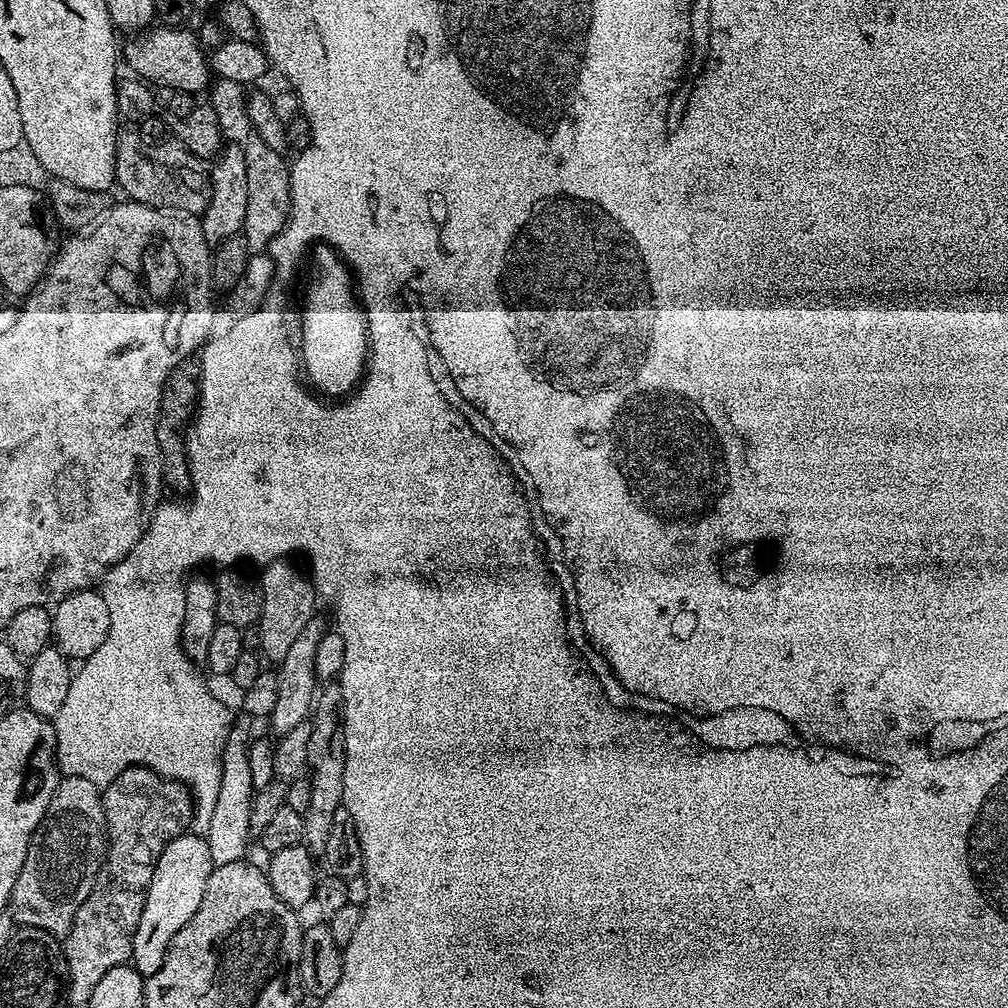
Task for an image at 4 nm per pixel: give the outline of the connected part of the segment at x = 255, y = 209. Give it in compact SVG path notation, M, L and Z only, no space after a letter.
M257 135L251 137L249 144L243 145L246 158L246 218L242 235L253 253L263 253L273 238L283 230L288 222L292 206L292 191L290 190L290 168L281 153L266 146Z

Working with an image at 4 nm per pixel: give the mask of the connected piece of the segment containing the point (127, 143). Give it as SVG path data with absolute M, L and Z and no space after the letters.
M121 131L116 137L116 184L128 195L125 197L138 204L149 204L151 208L203 213L210 191L210 172L205 161L175 138L155 144L152 138L140 136Z

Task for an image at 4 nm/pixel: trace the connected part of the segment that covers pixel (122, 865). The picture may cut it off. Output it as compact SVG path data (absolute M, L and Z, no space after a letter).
M145 768L122 770L103 789L104 827L108 834L106 863L98 886L78 906L70 930L62 938L66 969L67 1003L87 1005L94 986L114 966L132 959L132 936L144 909L144 899L162 850L174 838L185 835L182 824L188 817L188 799L175 784L164 784Z

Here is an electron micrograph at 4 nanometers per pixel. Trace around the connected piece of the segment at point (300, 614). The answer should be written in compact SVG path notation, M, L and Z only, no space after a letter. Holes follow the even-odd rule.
M287 559L273 560L263 569L258 579L258 587L263 600L258 621L260 628L260 648L265 661L279 662L286 658L290 645L298 639L298 634L314 619L312 612L318 605L318 597L311 579L303 571L299 572ZM304 575L304 576L303 576ZM264 651L264 652L263 652ZM268 659L268 660L267 660Z

